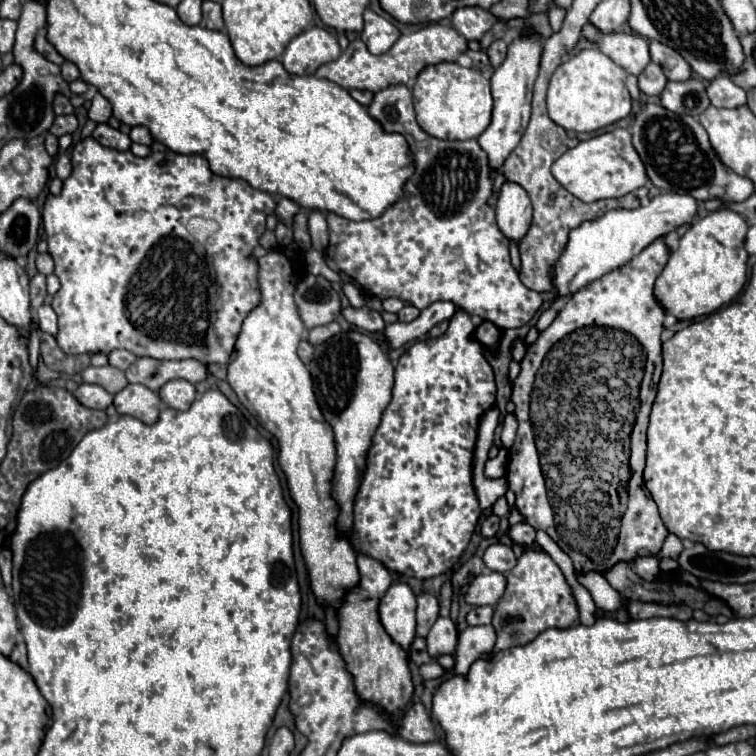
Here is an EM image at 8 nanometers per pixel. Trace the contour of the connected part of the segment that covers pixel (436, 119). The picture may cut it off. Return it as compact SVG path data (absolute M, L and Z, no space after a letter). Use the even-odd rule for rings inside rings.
M457 62L427 66L413 86L413 104L419 126L441 140L479 138L489 126L493 112L490 81L477 68L463 68Z

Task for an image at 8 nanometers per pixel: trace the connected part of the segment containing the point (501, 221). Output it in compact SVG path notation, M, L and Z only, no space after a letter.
M505 182L497 202L497 226L515 242L521 242L531 226L531 202L527 192L511 182Z

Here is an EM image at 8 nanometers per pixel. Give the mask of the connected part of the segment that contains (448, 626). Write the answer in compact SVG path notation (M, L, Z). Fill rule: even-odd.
M437 618L433 628L427 634L427 652L431 658L439 658L443 654L455 654L457 648L457 628L451 618Z

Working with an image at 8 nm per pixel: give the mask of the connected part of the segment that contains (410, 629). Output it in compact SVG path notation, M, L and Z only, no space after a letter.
M401 582L391 584L377 606L385 632L389 632L391 640L401 644L405 652L411 648L415 638L415 606L413 590Z

